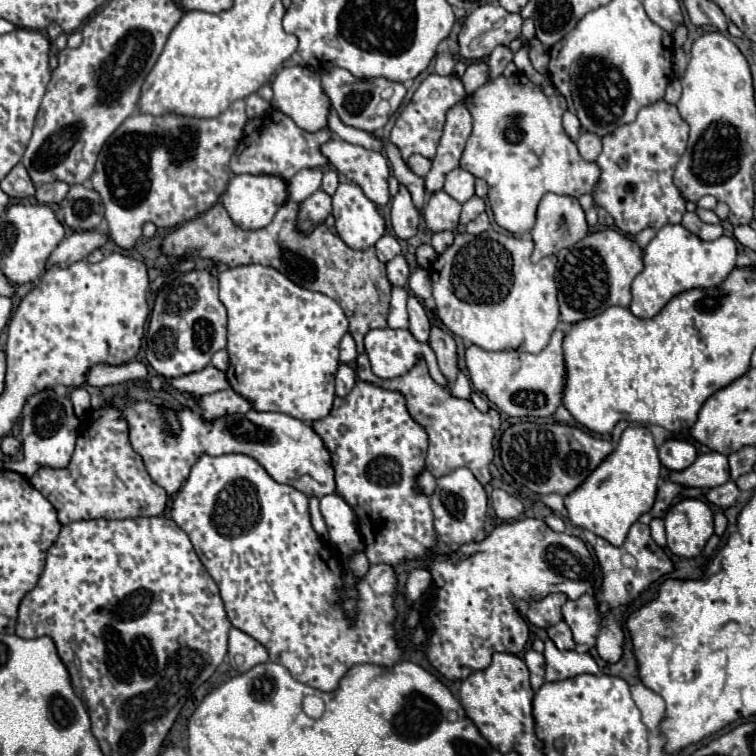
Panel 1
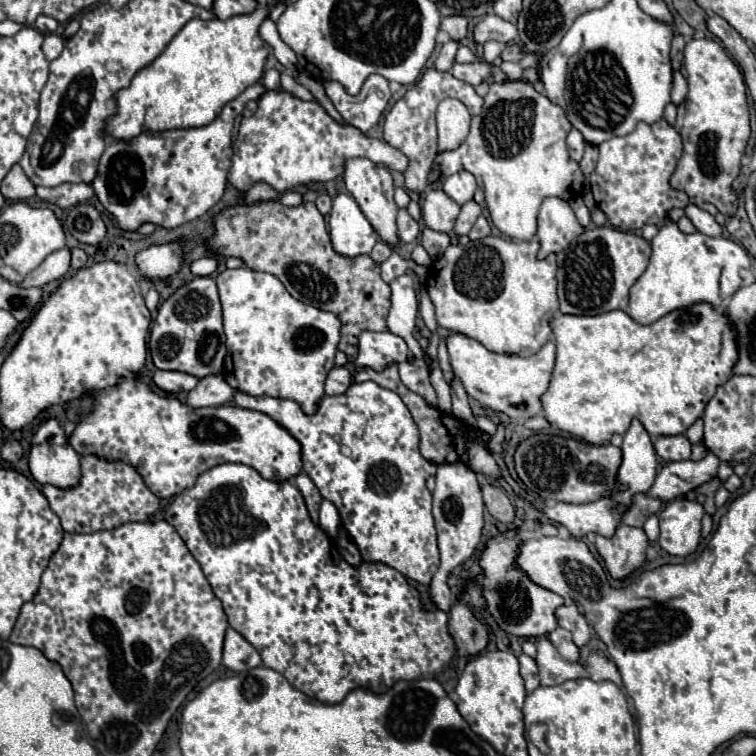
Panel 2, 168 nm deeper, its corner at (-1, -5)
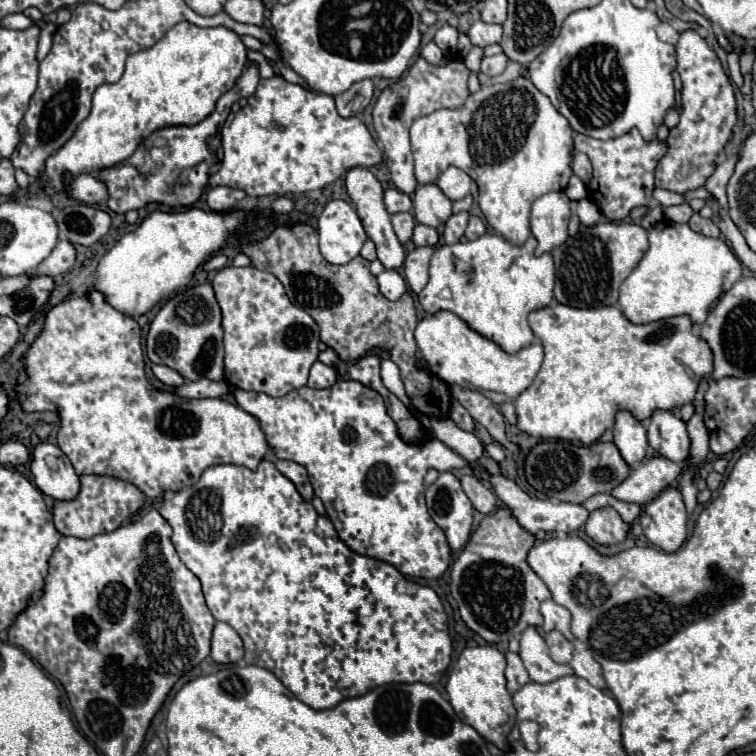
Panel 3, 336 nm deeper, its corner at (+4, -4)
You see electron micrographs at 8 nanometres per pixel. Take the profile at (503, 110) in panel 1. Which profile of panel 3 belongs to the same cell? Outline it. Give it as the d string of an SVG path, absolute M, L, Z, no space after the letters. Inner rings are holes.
M519 76L507 84L481 86L479 92L469 94L467 102L459 108L441 108L433 114L417 118L411 126L411 148L415 158L415 178L419 184L431 184L447 166L457 166L465 170L479 189L479 208L487 224L507 238L515 246L523 246L529 238L529 210L535 198L551 192L565 190L571 178L573 162L573 130L551 104L551 100L541 94L531 80Z

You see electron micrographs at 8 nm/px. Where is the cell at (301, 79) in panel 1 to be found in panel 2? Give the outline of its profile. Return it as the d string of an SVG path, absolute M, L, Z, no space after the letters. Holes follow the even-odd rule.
M268 69L262 77L262 85L268 89L268 91L280 91L282 85L280 85L280 73L276 69Z

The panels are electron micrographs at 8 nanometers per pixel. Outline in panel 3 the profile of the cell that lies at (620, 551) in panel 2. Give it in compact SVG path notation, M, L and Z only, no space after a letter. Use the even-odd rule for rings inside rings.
M611 506L591 512L585 522L585 532L599 544L617 544L625 540L627 530L629 524L625 524Z

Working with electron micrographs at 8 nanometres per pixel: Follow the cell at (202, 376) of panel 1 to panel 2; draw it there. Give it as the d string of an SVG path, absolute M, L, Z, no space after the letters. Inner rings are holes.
M156 371L154 373L154 383L166 391L166 393L182 393L182 391L192 391L198 385L200 379L188 373L180 371Z

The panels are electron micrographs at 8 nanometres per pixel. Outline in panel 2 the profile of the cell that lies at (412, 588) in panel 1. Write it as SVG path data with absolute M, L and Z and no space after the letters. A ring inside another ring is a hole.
M374 381L352 383L342 395L326 395L314 415L306 415L298 403L288 399L252 397L240 391L234 395L234 403L270 415L300 441L304 473L320 489L320 495L338 507L342 523L358 545L364 561L386 563L404 577L430 585L430 579L440 565L440 551L436 545L436 529L430 513L432 497L426 489L426 479L436 473L436 465L420 455L420 431L412 415L408 415L408 407L404 407L404 401L394 391L388 391Z

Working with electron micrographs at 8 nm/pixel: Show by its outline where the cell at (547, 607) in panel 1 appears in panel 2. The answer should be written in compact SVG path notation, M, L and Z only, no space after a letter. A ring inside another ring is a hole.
M508 531L496 539L490 539L482 551L482 557L480 557L480 565L482 565L482 571L484 571L484 597L486 597L486 603L488 603L488 613L498 621L498 625L516 635L516 637L540 637L540 635L548 635L552 633L556 627L558 627L558 621L556 621L556 609L564 603L564 599L548 589L542 589L538 585L534 585L520 569L516 569L514 565L514 559L516 559L516 549L518 549L518 539L516 539L516 533L514 531Z

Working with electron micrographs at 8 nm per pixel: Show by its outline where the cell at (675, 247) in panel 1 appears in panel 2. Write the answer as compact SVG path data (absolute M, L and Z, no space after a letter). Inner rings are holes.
M668 221L664 227L660 227L658 235L652 239L650 245L652 245L652 257L648 269L632 285L630 305L626 311L636 323L642 325L650 325L670 311L694 305L698 301L710 301L712 305L720 307L722 305L720 275L728 257L726 251L734 249L740 261L748 261L746 251L736 241L724 237L708 237L702 233L686 235L678 229L674 221Z

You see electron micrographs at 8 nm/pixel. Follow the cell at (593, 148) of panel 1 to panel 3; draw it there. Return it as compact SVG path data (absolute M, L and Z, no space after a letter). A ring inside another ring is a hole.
M575 154L573 172L575 172L575 176L579 176L583 180L583 184L587 184L591 180L591 162L589 162L587 154Z

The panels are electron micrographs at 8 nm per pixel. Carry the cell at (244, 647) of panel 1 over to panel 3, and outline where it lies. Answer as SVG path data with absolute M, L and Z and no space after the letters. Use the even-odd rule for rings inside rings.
M217 622L213 628L211 658L221 664L235 664L243 660L243 642L239 634L225 622Z

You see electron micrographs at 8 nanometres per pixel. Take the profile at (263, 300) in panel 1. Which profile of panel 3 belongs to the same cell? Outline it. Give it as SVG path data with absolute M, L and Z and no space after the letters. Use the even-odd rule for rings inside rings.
M227 266L215 274L213 290L223 312L225 380L267 396L285 396L305 386L309 368L319 356L319 328L305 310L289 302L283 284L253 266Z

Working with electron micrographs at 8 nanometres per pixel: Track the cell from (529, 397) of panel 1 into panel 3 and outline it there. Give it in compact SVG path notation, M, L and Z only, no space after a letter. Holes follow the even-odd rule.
M447 310L425 316L417 324L413 336L431 374L447 384L459 384L463 388L479 390L495 404L513 402L523 390L527 390L543 362L543 346L539 340L515 354L507 354L499 348L499 344L471 330L457 314Z

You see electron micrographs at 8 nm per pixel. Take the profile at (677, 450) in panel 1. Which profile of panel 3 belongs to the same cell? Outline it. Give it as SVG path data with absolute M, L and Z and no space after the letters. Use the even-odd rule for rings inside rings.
M653 410L649 418L647 438L655 452L677 464L689 456L691 440L687 434L687 424L671 410Z

